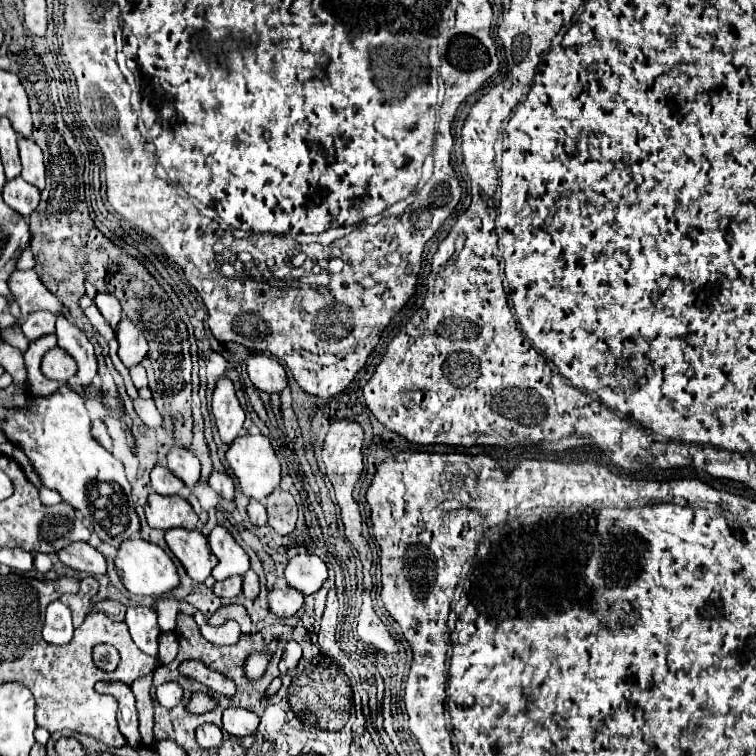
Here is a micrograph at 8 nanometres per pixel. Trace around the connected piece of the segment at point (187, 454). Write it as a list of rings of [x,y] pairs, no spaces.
[[[171,448],[167,454],[167,468],[183,480],[189,488],[195,488],[201,474],[201,464],[187,448]]]

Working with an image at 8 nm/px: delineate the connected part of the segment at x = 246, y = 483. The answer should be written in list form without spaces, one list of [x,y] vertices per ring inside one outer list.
[[[243,434],[243,436],[237,436],[231,442],[229,450],[225,452],[225,460],[227,460],[227,466],[233,470],[233,474],[237,476],[243,494],[253,498],[253,500],[265,502],[267,496],[279,486],[281,464],[277,460],[277,454],[275,454],[269,438],[263,436],[263,434],[255,434],[255,436]]]

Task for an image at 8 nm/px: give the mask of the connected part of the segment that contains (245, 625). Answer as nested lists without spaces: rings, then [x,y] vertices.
[[[239,604],[223,606],[215,616],[209,618],[209,624],[221,626],[221,624],[225,624],[227,620],[235,620],[235,622],[239,622],[239,626],[241,626],[241,634],[251,634],[251,632],[253,632],[253,624],[251,624],[251,620],[249,620],[245,608],[239,606]]]

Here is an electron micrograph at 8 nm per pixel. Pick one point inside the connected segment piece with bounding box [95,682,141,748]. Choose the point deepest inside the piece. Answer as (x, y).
(127, 718)

